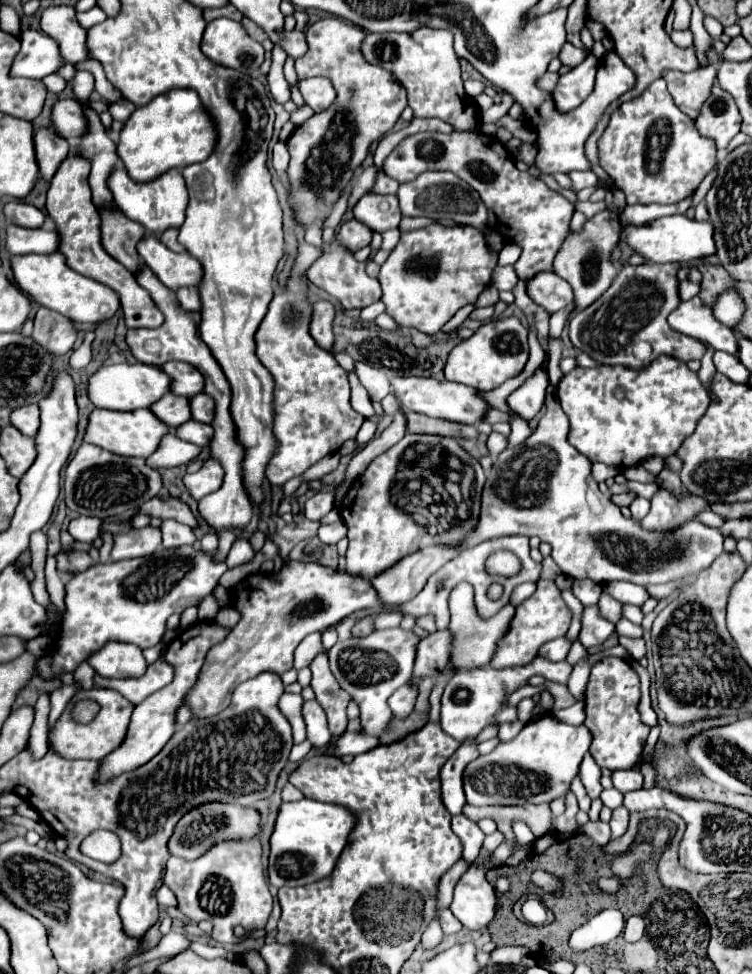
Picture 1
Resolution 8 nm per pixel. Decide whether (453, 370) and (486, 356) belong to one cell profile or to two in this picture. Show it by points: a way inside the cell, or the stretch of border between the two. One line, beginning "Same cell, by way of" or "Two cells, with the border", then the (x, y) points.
Same cell, by way of (470, 366)

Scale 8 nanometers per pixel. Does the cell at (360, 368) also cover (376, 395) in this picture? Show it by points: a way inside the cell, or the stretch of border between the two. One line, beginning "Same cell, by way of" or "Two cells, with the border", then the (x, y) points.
Same cell, by way of (370, 382)

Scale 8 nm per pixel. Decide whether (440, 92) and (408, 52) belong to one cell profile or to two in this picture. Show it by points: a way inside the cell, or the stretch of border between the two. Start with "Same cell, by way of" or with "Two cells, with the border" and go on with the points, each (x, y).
Same cell, by way of (426, 70)

